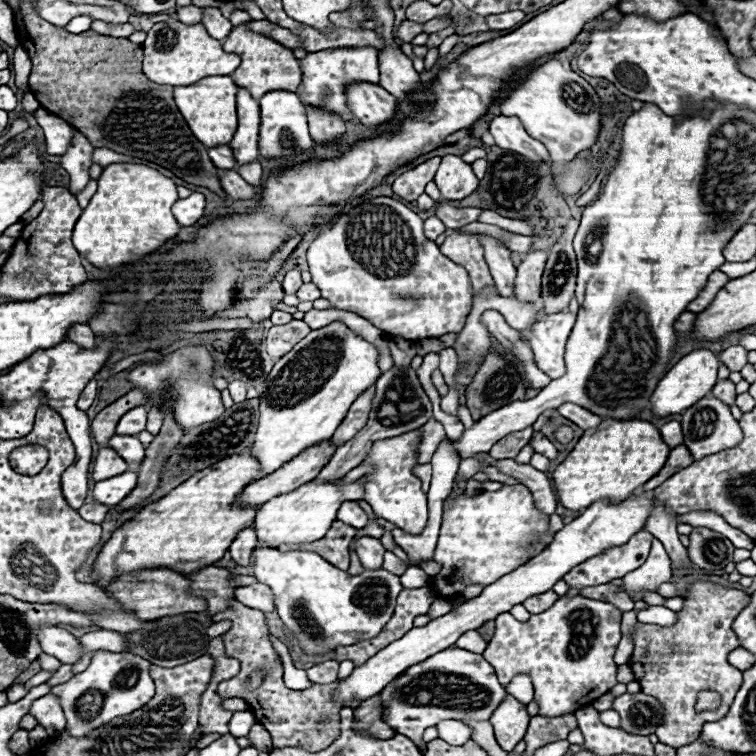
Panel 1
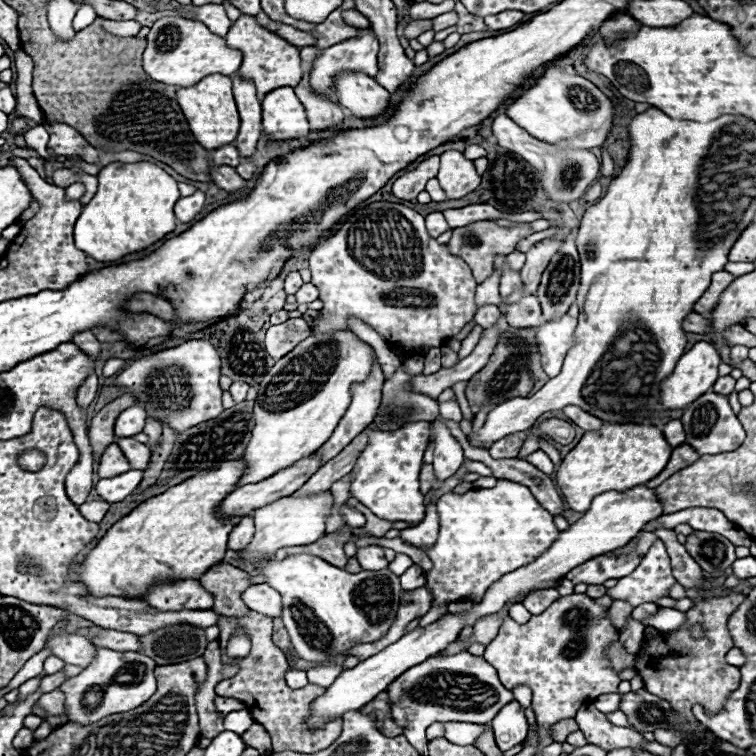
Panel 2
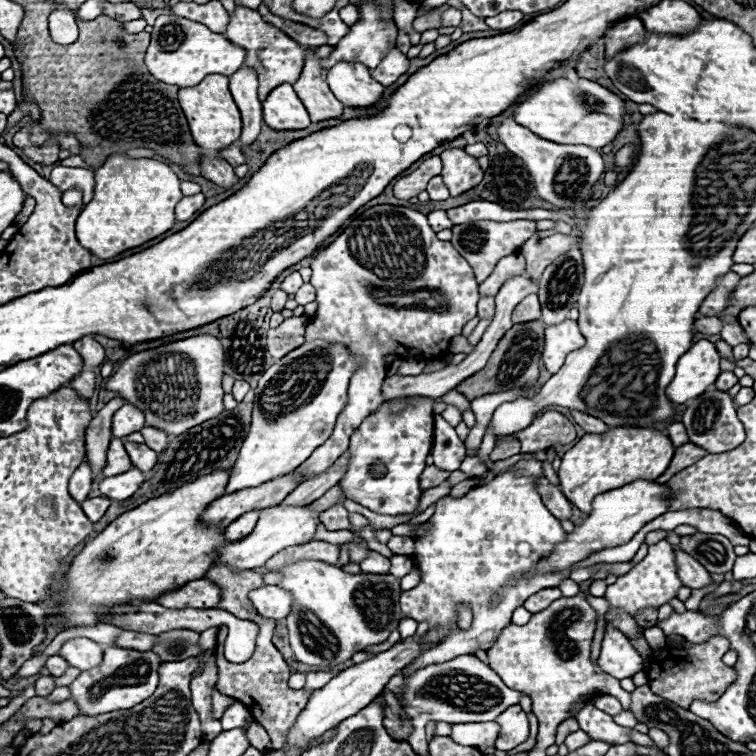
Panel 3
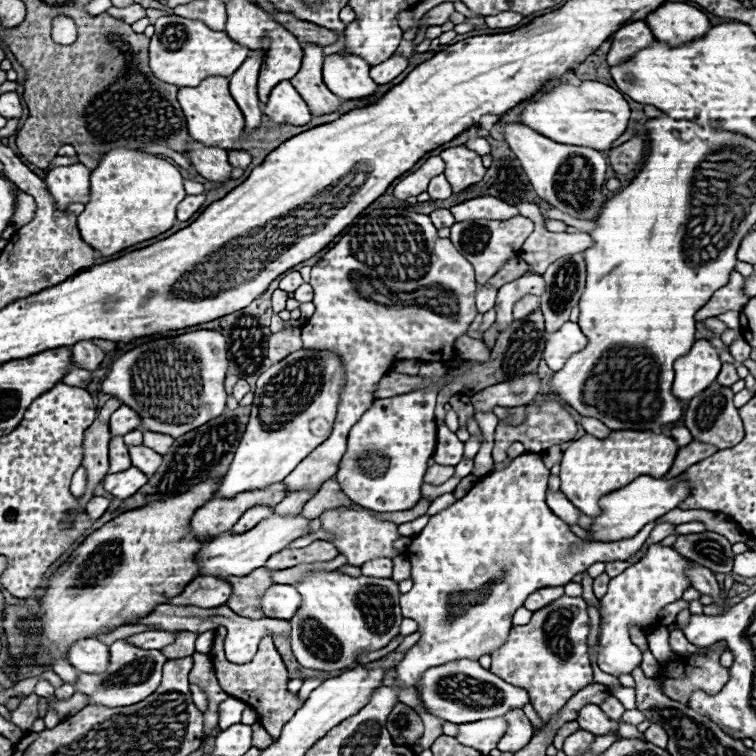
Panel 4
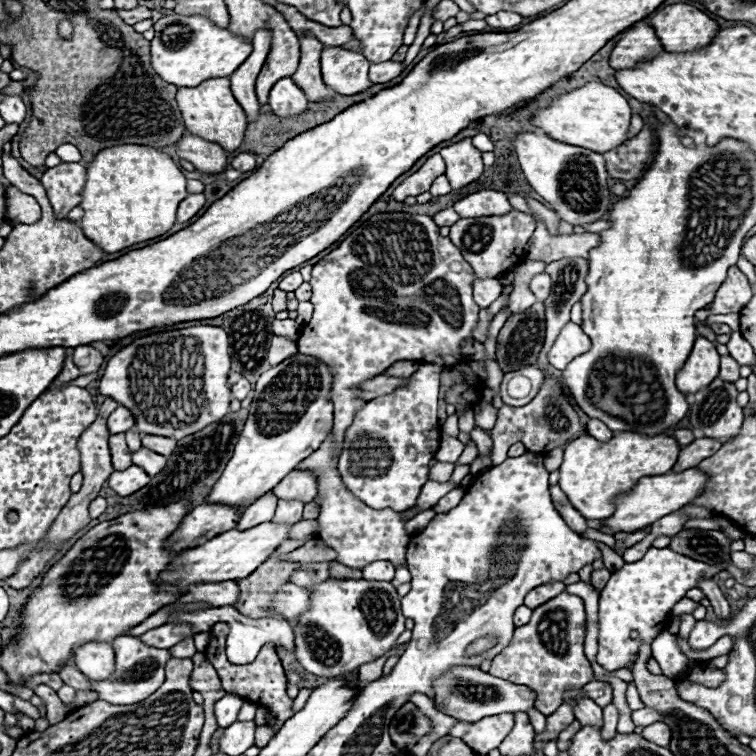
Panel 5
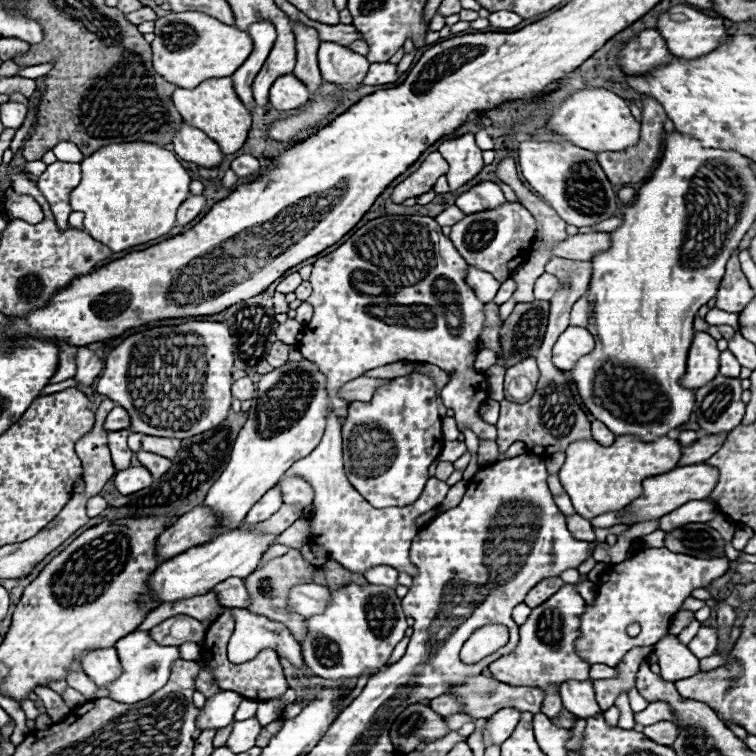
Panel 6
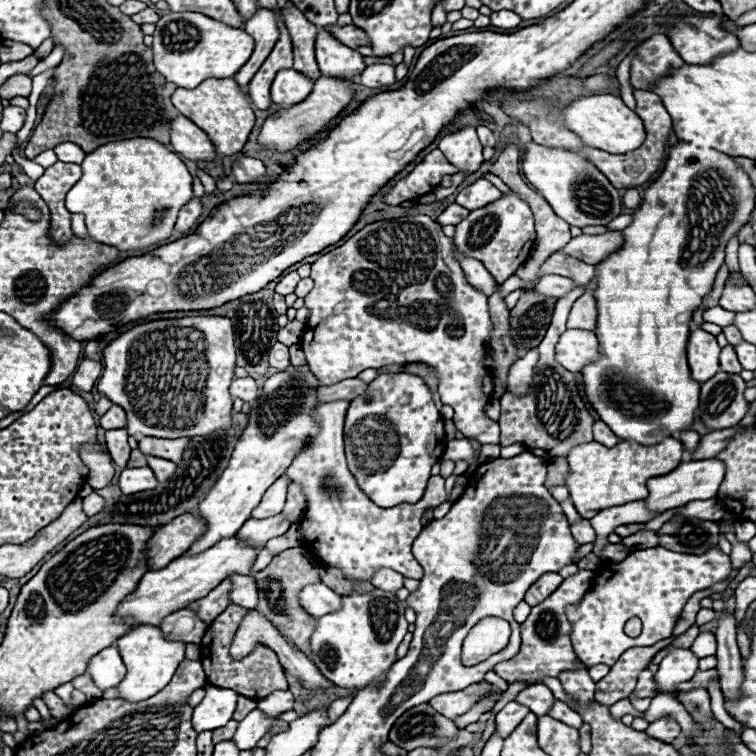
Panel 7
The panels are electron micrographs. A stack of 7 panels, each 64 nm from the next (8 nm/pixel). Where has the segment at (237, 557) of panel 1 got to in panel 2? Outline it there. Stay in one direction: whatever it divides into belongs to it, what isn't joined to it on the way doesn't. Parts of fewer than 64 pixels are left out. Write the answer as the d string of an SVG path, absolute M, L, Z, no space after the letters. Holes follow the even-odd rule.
M244 516L242 522L230 532L228 548L234 552L244 550L244 546L248 546L248 542L252 542L252 534L254 534L254 520L252 520L252 516Z

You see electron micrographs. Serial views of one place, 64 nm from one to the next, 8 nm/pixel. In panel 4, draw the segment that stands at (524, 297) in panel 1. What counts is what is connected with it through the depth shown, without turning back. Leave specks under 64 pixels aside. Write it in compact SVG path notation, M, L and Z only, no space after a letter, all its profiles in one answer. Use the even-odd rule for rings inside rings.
M516 204L520 214L534 220L536 228L530 238L524 242L520 250L520 258L532 268L534 274L544 274L544 270L562 256L584 252L592 246L592 238L588 234L568 234L568 232L548 232L544 228L544 218L534 204Z

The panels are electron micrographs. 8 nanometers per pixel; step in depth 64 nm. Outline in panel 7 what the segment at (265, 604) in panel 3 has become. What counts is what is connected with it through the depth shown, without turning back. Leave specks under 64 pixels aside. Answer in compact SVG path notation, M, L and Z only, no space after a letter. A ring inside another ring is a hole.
M318 582L318 584L308 584L300 590L298 594L300 598L300 606L312 614L312 616L324 616L330 610L336 610L336 606L340 606L340 594L336 594L334 590L330 590L326 584Z

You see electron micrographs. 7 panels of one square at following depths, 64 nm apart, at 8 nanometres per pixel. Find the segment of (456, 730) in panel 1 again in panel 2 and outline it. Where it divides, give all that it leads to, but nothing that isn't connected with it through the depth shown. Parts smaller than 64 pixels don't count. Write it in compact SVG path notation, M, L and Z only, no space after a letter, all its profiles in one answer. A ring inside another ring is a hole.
M446 722L444 724L444 738L448 738L452 744L458 744L458 746L474 744L482 732L484 732L484 726L480 724L470 724L470 722Z

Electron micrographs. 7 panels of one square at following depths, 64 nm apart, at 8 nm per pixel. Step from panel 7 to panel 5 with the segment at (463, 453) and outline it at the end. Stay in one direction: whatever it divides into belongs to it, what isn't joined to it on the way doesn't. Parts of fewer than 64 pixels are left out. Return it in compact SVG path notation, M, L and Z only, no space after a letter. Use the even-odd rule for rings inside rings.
M442 436L440 438L440 450L436 452L436 460L438 462L458 462L462 450L464 450L464 444L458 438Z

